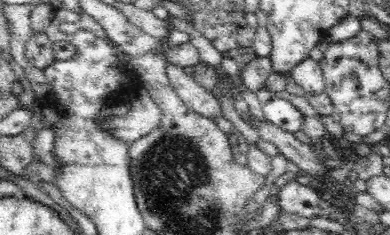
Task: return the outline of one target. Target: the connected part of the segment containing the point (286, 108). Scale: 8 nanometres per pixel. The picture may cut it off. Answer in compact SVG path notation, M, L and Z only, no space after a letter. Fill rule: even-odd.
M274 96L268 102L261 104L263 115L267 122L275 124L289 133L302 130L304 116L293 104Z

